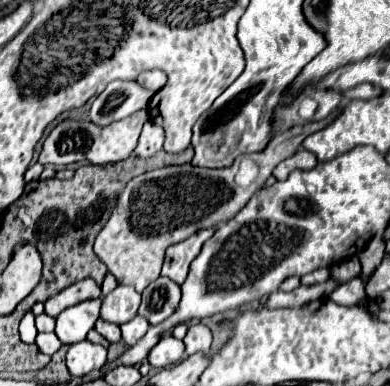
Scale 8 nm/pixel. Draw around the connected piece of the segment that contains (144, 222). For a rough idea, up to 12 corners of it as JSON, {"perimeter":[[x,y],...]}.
{"perimeter":[[321,122],[257,152],[249,188],[227,168],[183,164],[135,176],[95,254],[143,292],[165,250],[233,218]]}

